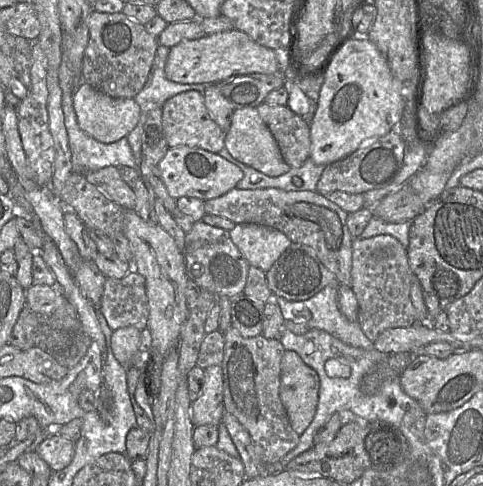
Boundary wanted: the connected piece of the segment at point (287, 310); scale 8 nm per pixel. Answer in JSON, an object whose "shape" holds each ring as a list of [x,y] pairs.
{"shape":[[[331,285],[326,286],[316,295],[304,301],[290,301],[272,293],[268,302],[278,304],[284,320],[302,323],[308,329],[321,329],[353,347],[365,350],[374,348],[373,342],[366,337],[359,322],[348,320],[340,311],[338,306],[338,291],[336,287],[332,287]]]}

